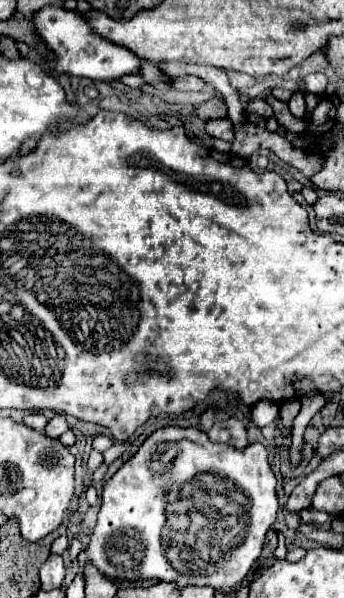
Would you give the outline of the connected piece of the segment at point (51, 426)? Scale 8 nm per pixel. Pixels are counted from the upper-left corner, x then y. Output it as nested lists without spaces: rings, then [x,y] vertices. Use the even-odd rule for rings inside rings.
[[[53,415],[53,417],[49,419],[47,427],[45,427],[45,435],[59,439],[67,429],[69,429],[69,425],[67,425],[65,417],[63,417],[63,415]]]

